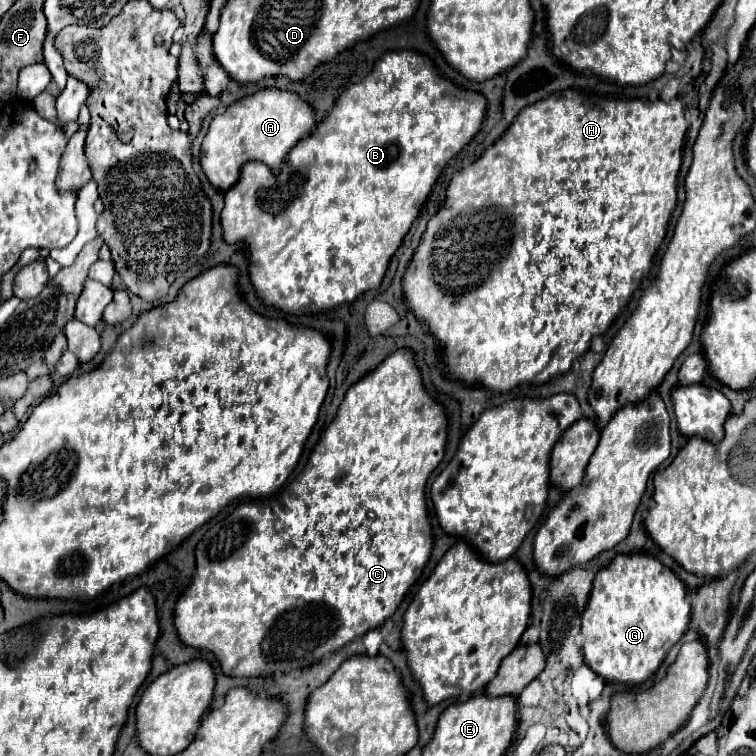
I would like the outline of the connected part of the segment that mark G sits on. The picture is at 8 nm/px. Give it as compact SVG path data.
M642 551L616 555L596 573L582 615L584 661L606 681L642 683L688 629L690 609L686 585L658 557Z

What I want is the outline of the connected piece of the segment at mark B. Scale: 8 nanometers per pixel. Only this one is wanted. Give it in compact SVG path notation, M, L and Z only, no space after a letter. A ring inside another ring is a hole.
M392 51L392 53L384 53L376 61L376 65L368 77L364 77L360 83L354 83L344 93L340 93L332 111L326 115L326 119L308 137L300 139L300 143L296 143L296 147L290 151L290 155L282 163L282 169L276 175L276 179L274 179L274 173L264 163L246 163L242 169L240 181L224 193L224 209L220 215L220 225L222 225L222 239L228 245L242 243L244 251L248 253L250 281L252 281L254 291L260 297L262 305L274 307L278 311L292 313L292 315L310 315L310 313L330 311L338 305L350 305L364 291L376 289L382 283L382 277L388 269L388 263L390 263L394 251L400 247L400 243L402 243L404 235L408 233L412 221L416 219L422 203L426 201L432 185L436 183L442 167L458 151L462 151L466 147L466 143L480 131L484 113L486 113L486 99L480 93L458 89L450 81L442 79L428 57L424 57L416 51Z

